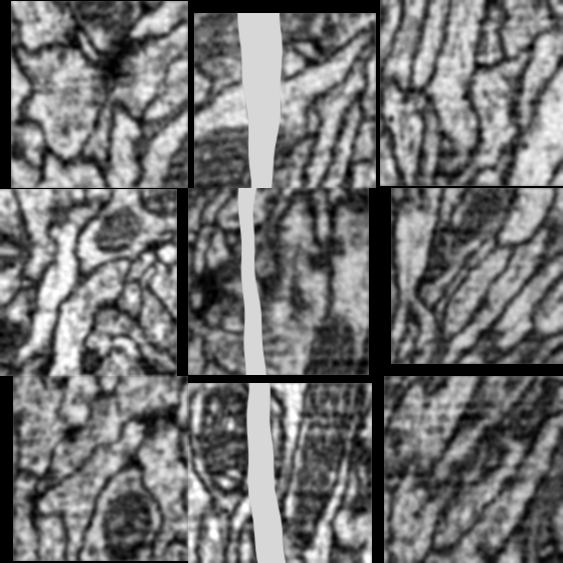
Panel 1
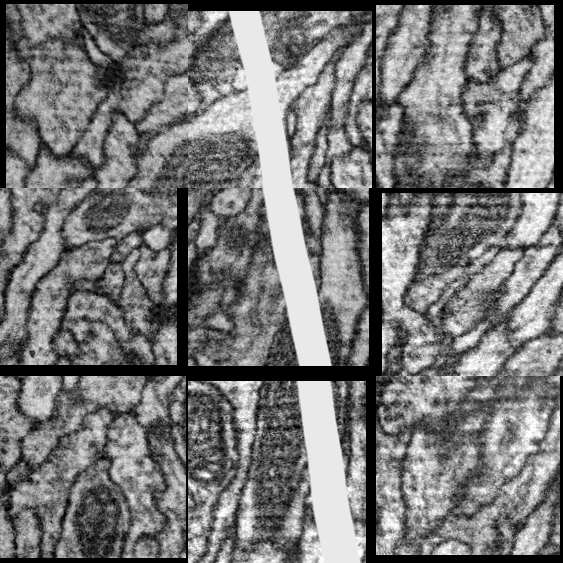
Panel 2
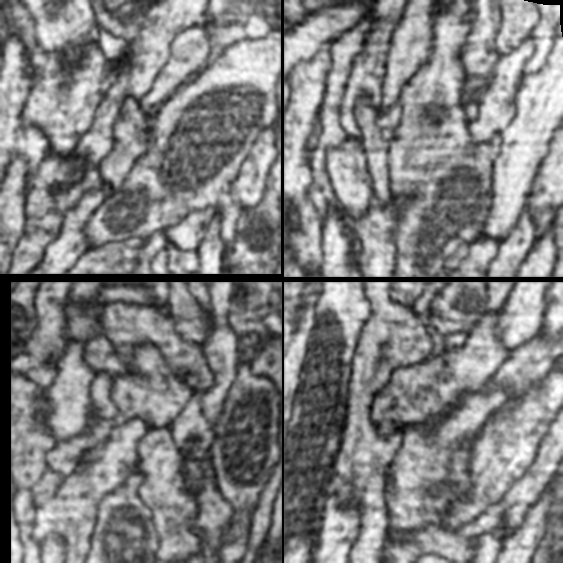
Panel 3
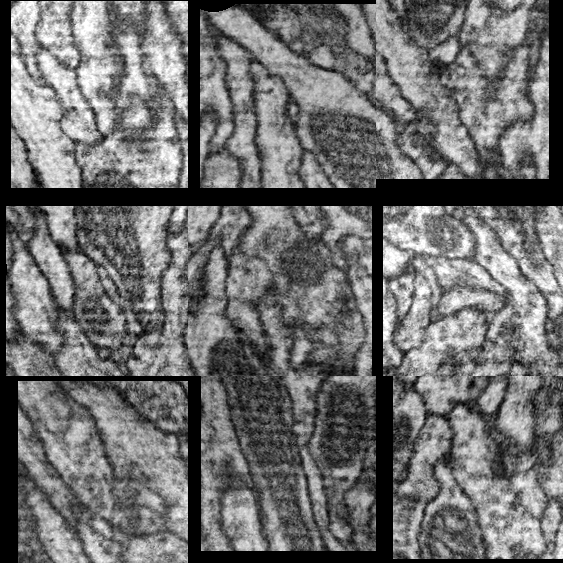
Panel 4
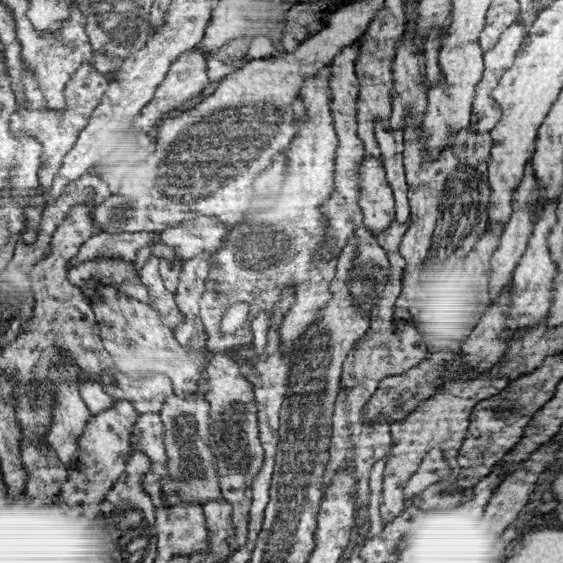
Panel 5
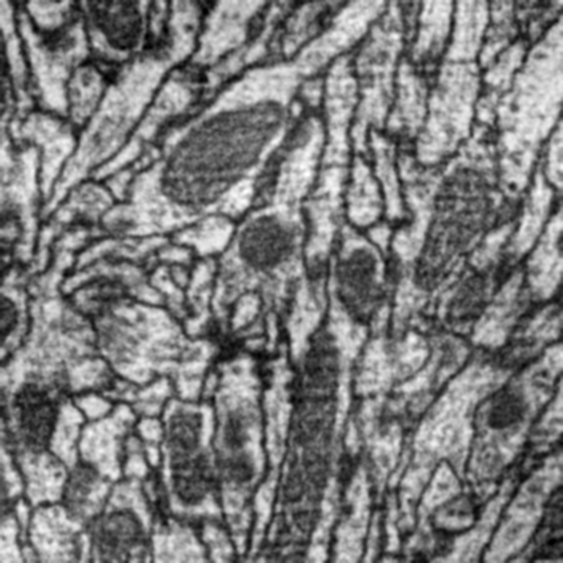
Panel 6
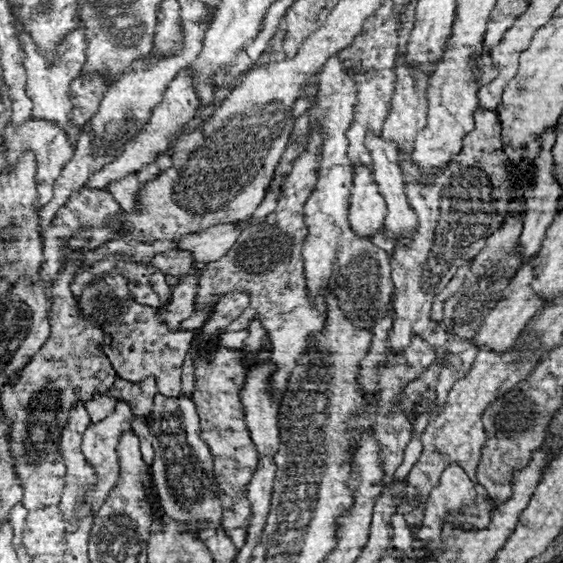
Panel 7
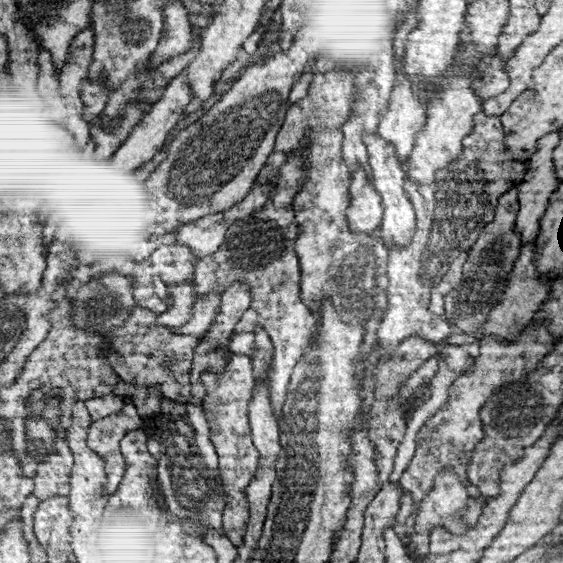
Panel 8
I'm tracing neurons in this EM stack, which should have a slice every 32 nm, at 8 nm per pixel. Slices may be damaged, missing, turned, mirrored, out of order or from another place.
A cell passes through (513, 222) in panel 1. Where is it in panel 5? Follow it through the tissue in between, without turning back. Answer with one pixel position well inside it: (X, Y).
(526, 93)

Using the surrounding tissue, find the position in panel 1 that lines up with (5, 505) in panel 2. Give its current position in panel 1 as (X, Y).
(29, 515)

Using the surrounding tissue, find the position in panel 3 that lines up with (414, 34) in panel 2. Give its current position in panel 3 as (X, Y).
(417, 28)

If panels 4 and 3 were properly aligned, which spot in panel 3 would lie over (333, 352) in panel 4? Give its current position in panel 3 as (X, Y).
(253, 327)

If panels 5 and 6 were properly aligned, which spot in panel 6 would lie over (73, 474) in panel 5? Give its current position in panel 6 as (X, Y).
(73, 473)

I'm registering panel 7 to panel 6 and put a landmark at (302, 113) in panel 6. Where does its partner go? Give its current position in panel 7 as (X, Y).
(302, 114)

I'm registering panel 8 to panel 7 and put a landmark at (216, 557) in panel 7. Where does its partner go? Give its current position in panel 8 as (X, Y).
(217, 555)

